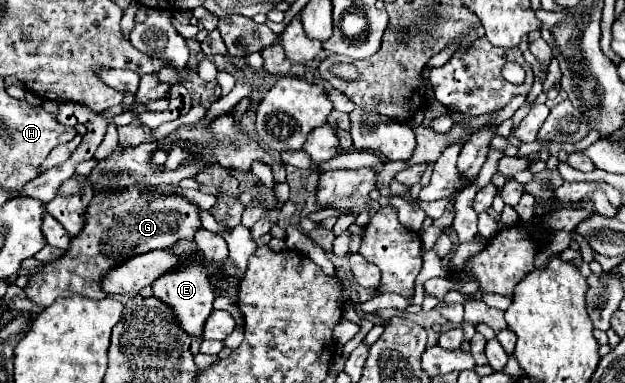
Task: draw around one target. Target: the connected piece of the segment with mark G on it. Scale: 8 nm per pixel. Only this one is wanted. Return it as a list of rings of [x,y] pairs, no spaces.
[[[149,185],[129,187],[129,191],[123,191],[121,195],[95,195],[87,207],[85,231],[77,235],[77,239],[71,239],[65,255],[51,263],[43,263],[39,273],[29,275],[29,281],[23,287],[25,297],[39,307],[49,307],[57,297],[71,295],[101,299],[105,293],[97,287],[97,279],[101,279],[113,263],[121,263],[121,259],[143,251],[167,249],[177,243],[177,239],[193,239],[195,231],[201,227],[199,207],[179,195],[157,195],[157,199],[141,203],[137,191],[145,191],[145,187]]]

